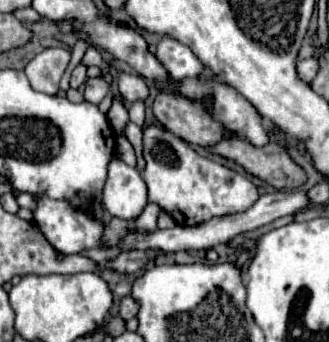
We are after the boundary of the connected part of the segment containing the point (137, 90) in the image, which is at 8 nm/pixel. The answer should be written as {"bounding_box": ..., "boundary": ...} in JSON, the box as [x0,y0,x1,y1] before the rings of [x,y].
{"bounding_box":[117,71,149,105],"boundary":[[[119,71],[117,81],[119,81],[119,95],[127,105],[147,99],[149,87],[147,87],[147,83],[145,83],[145,79],[141,75]]]}

